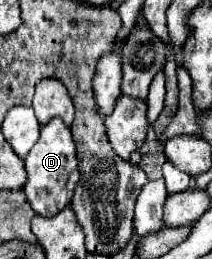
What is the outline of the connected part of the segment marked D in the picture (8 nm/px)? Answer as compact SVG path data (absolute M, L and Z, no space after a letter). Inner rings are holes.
M53 117L41 129L39 141L33 145L33 149L29 151L29 155L25 159L25 169L29 175L29 181L23 187L23 191L37 215L53 217L65 205L71 203L73 191L79 181L79 169L77 169L77 155L75 155L75 143L71 137L71 129L63 123L61 117Z

